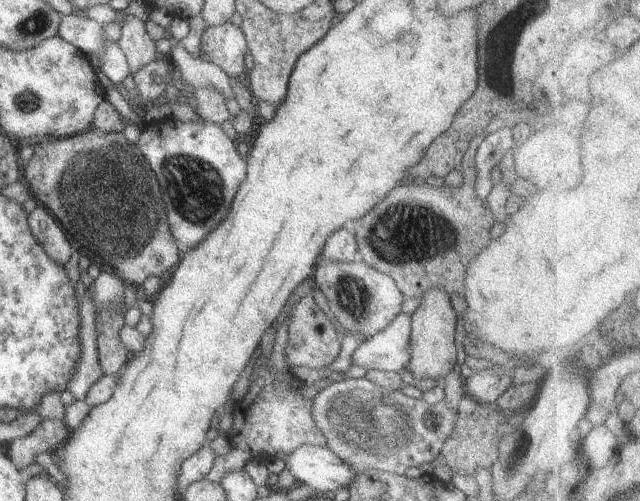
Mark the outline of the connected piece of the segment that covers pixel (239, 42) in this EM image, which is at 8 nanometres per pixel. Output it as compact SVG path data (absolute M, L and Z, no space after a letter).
M233 23L207 27L200 38L206 60L217 64L231 80L247 81L245 55L249 52L241 29Z

